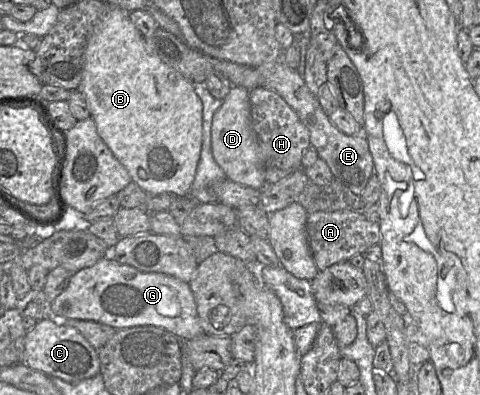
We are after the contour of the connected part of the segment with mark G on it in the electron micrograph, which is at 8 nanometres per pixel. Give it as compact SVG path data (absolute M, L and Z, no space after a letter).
M101 258L94 265L74 273L67 287L48 305L60 319L92 320L116 329L151 325L165 329L180 340L195 338L204 333L189 283L164 273L142 272L112 258Z

